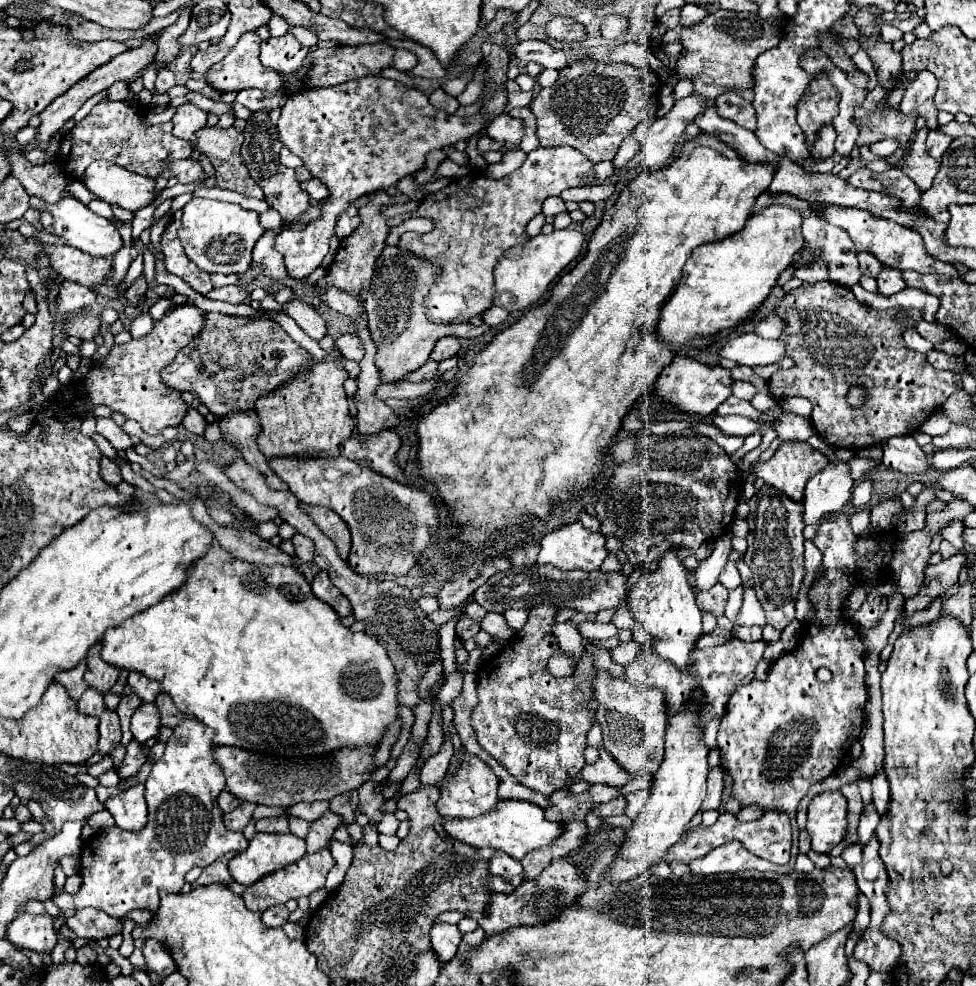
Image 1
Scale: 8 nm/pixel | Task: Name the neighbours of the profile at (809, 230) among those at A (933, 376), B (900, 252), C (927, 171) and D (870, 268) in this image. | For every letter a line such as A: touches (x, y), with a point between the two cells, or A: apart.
A: touches (840, 284)
B: touches (842, 229)
C: apart
D: touches (859, 264)

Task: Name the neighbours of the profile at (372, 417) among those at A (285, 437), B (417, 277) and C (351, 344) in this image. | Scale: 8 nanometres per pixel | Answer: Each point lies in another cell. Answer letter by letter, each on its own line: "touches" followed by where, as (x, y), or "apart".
A: touches (355, 422)
B: touches (374, 345)
C: touches (362, 345)

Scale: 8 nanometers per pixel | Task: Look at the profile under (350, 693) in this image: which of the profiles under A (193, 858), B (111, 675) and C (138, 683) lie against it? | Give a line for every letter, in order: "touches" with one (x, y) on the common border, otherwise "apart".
A: touches (205, 725)
B: touches (104, 660)
C: touches (148, 677)

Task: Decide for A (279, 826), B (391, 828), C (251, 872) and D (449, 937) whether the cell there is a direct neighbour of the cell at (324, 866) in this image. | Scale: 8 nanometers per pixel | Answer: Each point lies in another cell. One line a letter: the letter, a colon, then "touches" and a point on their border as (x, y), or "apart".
A: apart
B: apart
C: touches (276, 871)
D: apart

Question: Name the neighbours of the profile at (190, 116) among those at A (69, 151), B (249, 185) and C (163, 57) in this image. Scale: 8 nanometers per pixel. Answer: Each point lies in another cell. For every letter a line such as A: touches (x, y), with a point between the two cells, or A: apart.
A: touches (180, 137)
B: touches (196, 134)
C: apart

